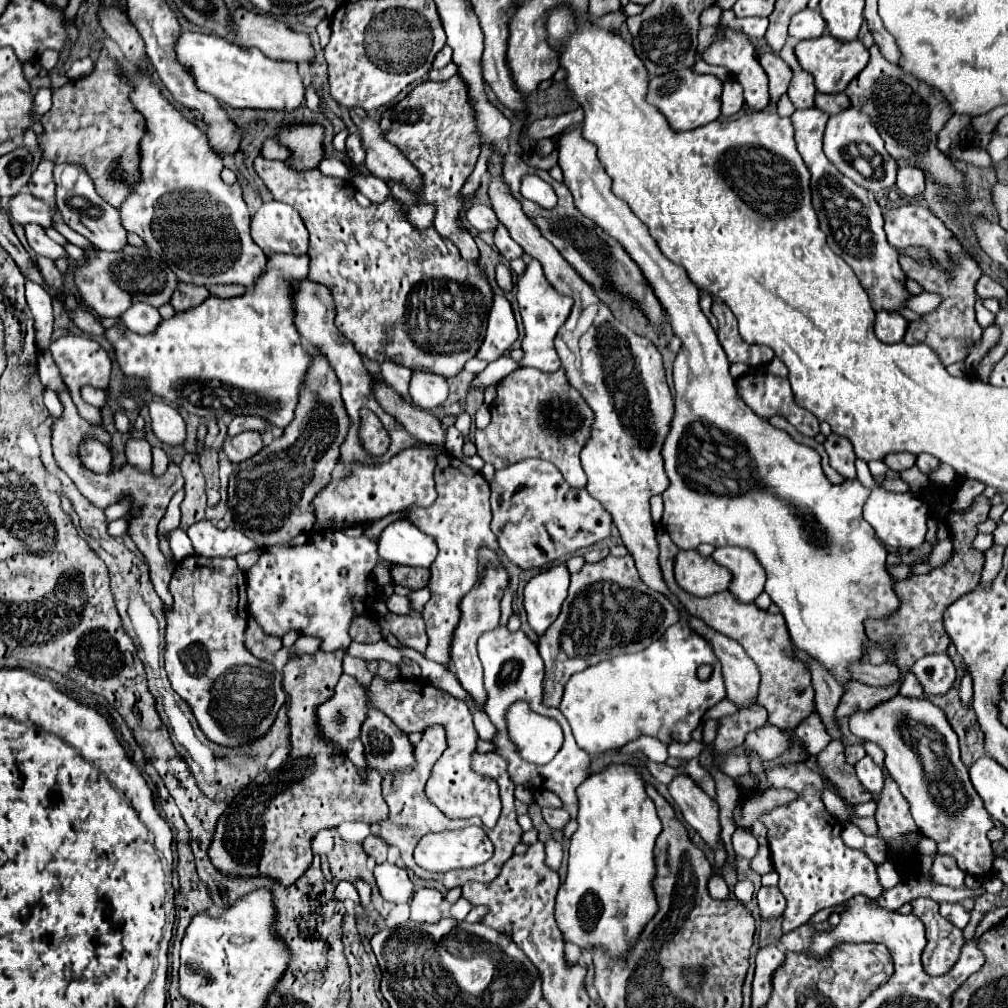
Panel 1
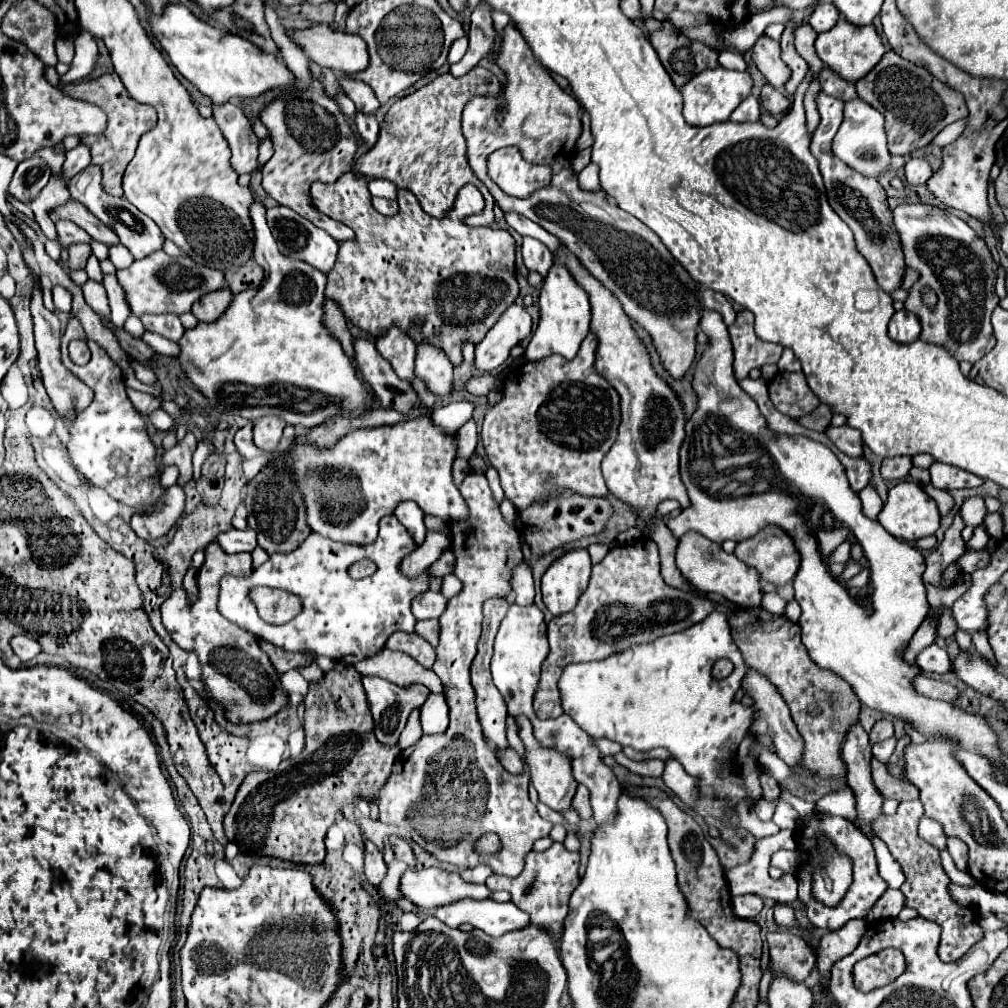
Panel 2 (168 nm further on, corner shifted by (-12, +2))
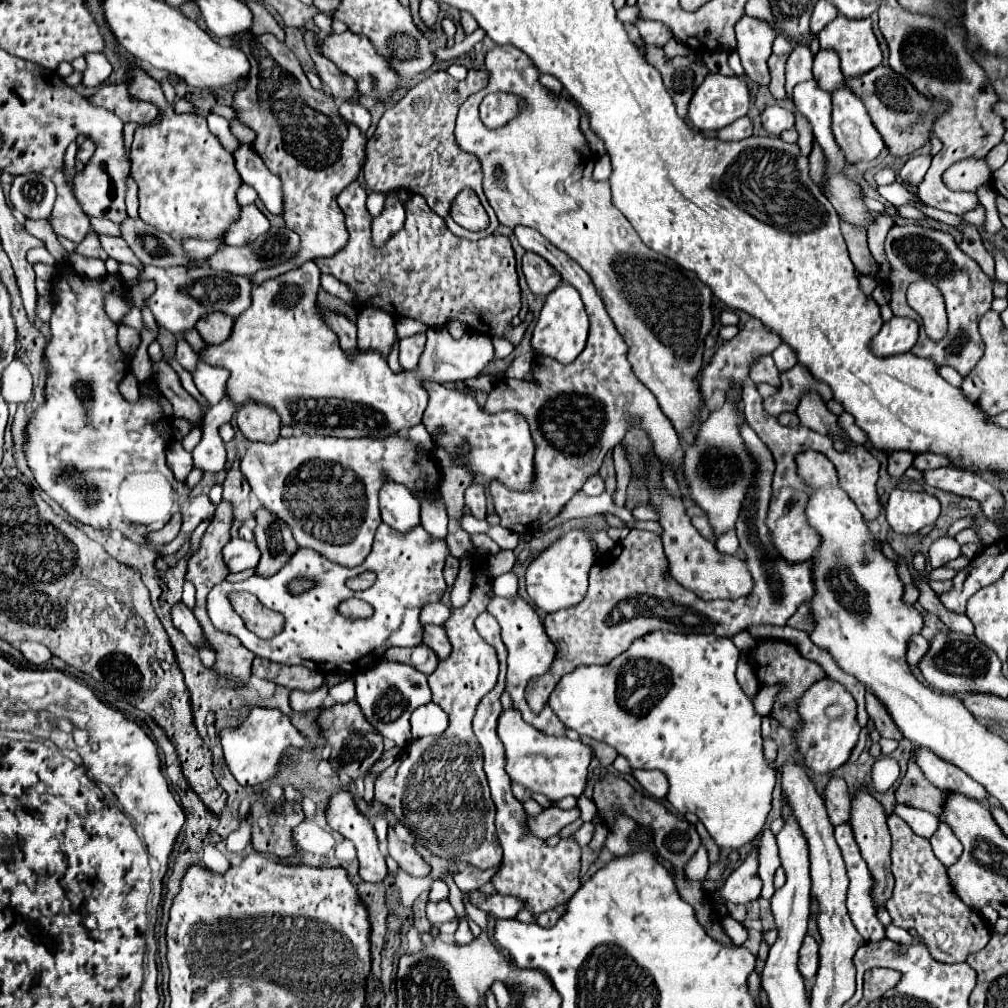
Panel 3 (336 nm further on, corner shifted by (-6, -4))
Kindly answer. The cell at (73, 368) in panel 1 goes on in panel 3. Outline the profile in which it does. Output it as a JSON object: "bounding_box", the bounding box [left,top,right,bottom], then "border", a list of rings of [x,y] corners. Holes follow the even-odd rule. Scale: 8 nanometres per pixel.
{"bounding_box":[25,261,215,555],"border":[[[63,261],[55,271],[51,281],[51,297],[53,297],[53,317],[51,317],[51,339],[45,347],[45,363],[47,363],[47,383],[43,403],[31,413],[31,419],[25,427],[27,447],[25,457],[27,465],[35,475],[37,485],[55,501],[59,507],[69,513],[73,519],[91,525],[93,529],[103,531],[121,531],[127,539],[137,545],[151,547],[159,555],[177,553],[197,529],[201,521],[211,521],[215,515],[215,505],[207,495],[207,501],[191,495],[191,489],[177,481],[167,467],[167,445],[173,439],[173,427],[169,437],[169,421],[163,415],[163,407],[153,397],[141,397],[139,401],[127,401],[119,393],[119,383],[127,375],[125,359],[131,359],[117,345],[117,323],[109,319],[105,313],[105,295],[117,293],[123,297],[127,293],[127,283],[119,273],[103,275],[97,279],[89,279],[77,275],[69,261]],[[173,513],[181,513],[183,529],[179,537],[165,545],[153,545],[147,541],[147,535],[165,527],[171,521]]]}

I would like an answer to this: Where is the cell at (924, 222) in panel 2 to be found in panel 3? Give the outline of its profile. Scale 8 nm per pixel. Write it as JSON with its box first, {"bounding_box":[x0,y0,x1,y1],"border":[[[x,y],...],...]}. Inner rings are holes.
{"bounding_box":[885,223,993,377],"border":[[[913,223],[907,225],[893,225],[887,233],[885,239],[885,257],[891,267],[889,273],[889,291],[891,291],[891,301],[889,307],[893,315],[907,315],[915,319],[921,329],[919,329],[919,341],[911,349],[913,355],[931,359],[935,365],[949,365],[955,367],[961,377],[965,377],[981,359],[983,355],[983,341],[977,331],[977,323],[981,317],[991,309],[993,301],[993,289],[991,289],[991,279],[981,271],[981,267],[965,255],[959,245],[953,241],[953,237],[945,231],[933,231],[925,229]],[[927,279],[933,285],[937,285],[943,291],[945,303],[947,303],[947,315],[949,315],[949,333],[943,341],[935,343],[925,335],[921,317],[907,305],[905,291],[913,281]]]}

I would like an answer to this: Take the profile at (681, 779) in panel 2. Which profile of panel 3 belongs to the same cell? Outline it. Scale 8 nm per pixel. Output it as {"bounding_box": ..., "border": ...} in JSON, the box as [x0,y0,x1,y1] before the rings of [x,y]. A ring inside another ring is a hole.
{"bounding_box":[633,769,669,799],"border":[[[633,769],[633,777],[655,799],[663,799],[665,793],[667,793],[667,789],[669,789],[667,777],[661,775],[661,771],[639,771],[639,769]]]}

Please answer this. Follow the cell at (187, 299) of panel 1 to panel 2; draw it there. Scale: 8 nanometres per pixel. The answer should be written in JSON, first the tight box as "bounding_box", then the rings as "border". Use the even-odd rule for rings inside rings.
{"bounding_box":[191,289,233,323],"border":[[[229,289],[211,291],[211,293],[203,295],[203,299],[195,301],[191,311],[199,321],[207,321],[209,323],[209,321],[215,321],[227,309],[231,299],[233,299],[233,295],[231,295]]]}

